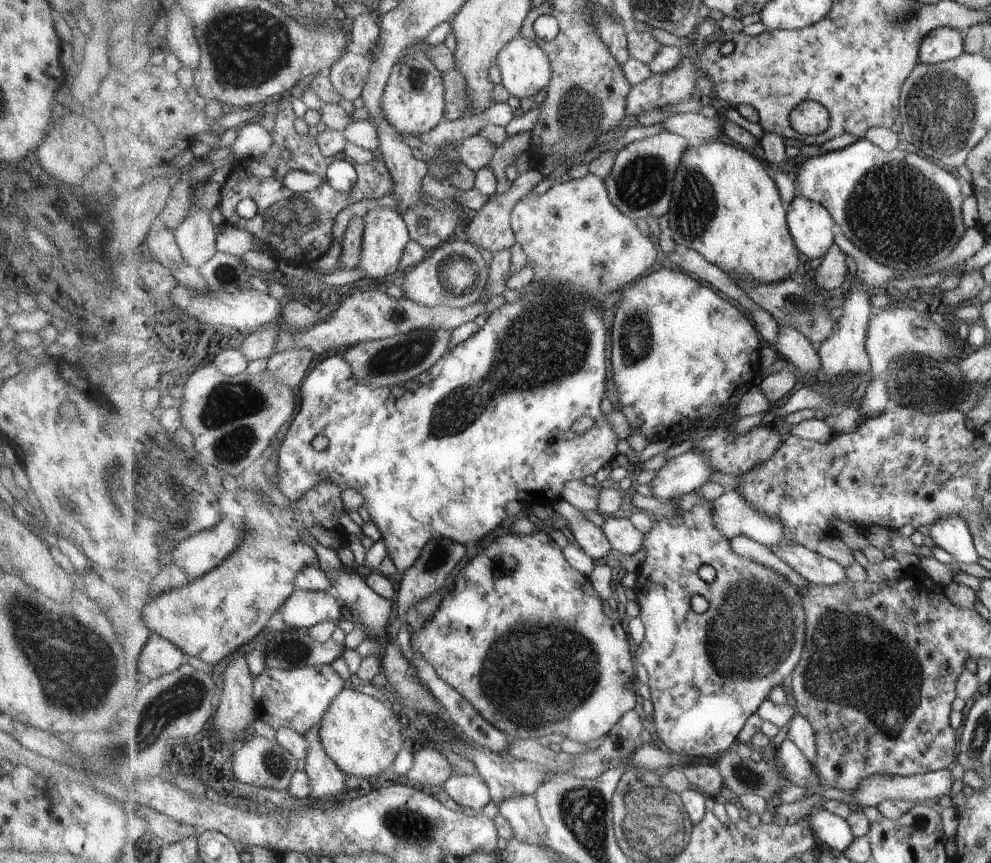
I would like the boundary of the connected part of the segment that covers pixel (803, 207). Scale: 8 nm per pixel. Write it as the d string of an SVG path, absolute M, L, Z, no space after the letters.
M796 194L787 210L787 224L798 250L810 260L828 254L835 245L835 220L824 205Z

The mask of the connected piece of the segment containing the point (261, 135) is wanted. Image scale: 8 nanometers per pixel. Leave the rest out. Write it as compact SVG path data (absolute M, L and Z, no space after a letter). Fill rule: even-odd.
M258 121L241 126L237 133L231 148L236 159L241 161L265 155L274 142L271 134Z

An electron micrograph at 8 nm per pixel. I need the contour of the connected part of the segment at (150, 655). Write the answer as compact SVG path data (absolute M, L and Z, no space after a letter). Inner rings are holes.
M153 633L138 656L138 671L143 681L159 679L187 664L188 656L169 639Z

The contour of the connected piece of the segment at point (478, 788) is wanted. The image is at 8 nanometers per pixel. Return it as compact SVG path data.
M479 772L475 775L453 776L442 788L455 803L470 807L473 812L485 811L487 804L492 801L490 787Z

